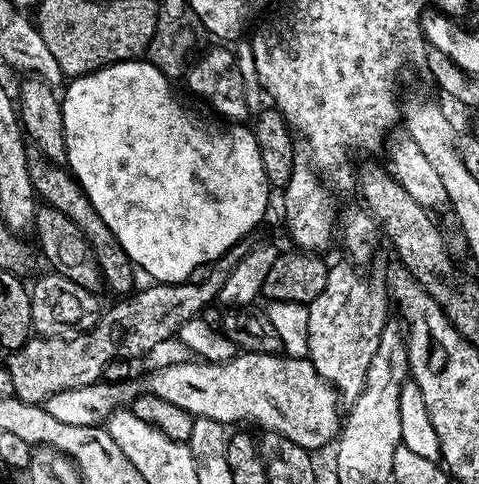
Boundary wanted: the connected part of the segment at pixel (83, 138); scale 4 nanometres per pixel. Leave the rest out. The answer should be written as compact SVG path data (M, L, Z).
M146 59L120 61L114 65L97 69L93 73L84 73L81 77L72 78L68 84L64 86L65 93L63 89L61 97L67 168L81 184L81 190L95 207L99 219L103 219L103 223L107 223L107 227L111 227L115 239L119 239L119 247L123 247L123 251L127 251L134 266L140 272L142 269L149 276L149 279L157 283L176 283L190 280L196 269L203 268L202 270L204 270L206 267L212 266L213 262L218 261L232 245L244 242L245 236L264 219L265 212L269 209L271 186L263 169L263 159L259 157L257 140L248 124L229 123L224 125L212 116L209 116L210 118L204 117L203 114L188 109L177 98L177 93L173 90L174 82L161 74Z

